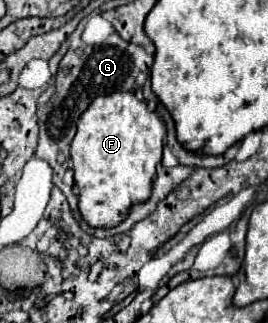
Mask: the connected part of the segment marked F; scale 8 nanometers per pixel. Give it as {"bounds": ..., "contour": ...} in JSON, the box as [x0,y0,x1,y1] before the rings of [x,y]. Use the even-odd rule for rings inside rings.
{"bounds":[71,92,165,228],"contour":[[[113,92],[109,96],[97,96],[91,102],[91,106],[81,114],[81,118],[77,122],[77,134],[75,134],[73,144],[71,144],[71,160],[73,160],[73,172],[75,172],[75,186],[79,188],[79,212],[83,216],[83,220],[91,228],[113,228],[113,226],[117,226],[119,222],[123,222],[127,218],[131,206],[149,200],[149,196],[151,196],[151,182],[153,182],[153,176],[155,176],[155,168],[157,168],[157,164],[161,164],[163,138],[165,138],[165,124],[157,118],[155,112],[149,112],[147,106],[145,106],[145,102],[137,100],[133,92]]]}

